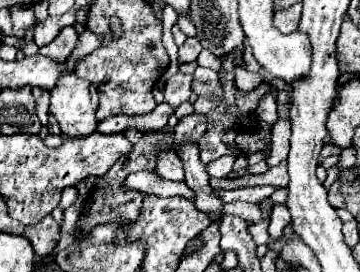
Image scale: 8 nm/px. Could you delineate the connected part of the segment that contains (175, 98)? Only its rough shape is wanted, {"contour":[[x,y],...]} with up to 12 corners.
{"contour":[[174,74],[164,88],[164,102],[178,108],[190,98],[190,74]]}

